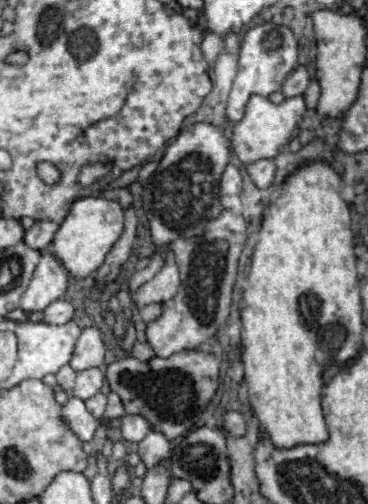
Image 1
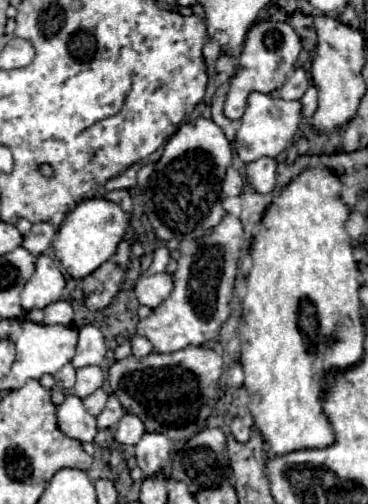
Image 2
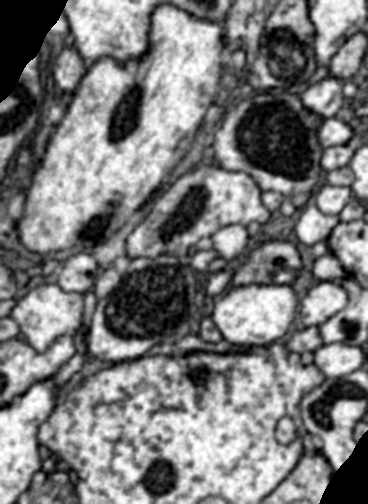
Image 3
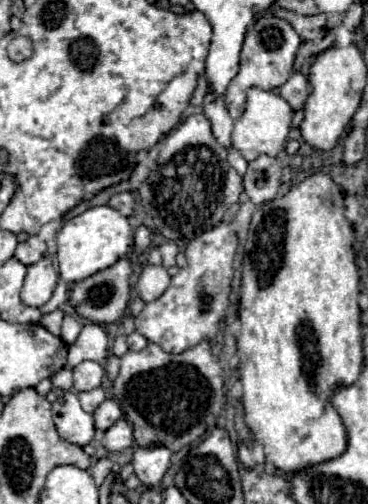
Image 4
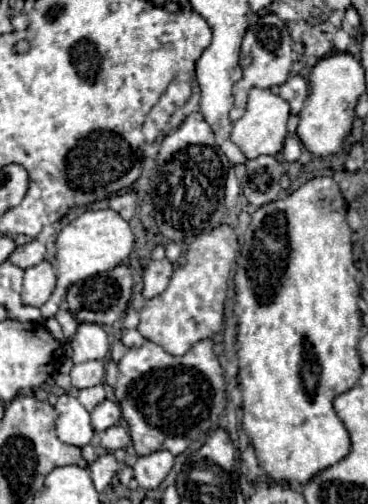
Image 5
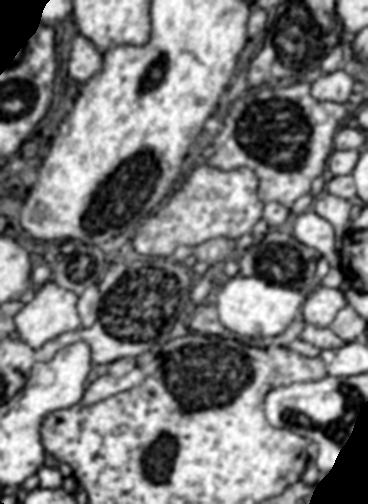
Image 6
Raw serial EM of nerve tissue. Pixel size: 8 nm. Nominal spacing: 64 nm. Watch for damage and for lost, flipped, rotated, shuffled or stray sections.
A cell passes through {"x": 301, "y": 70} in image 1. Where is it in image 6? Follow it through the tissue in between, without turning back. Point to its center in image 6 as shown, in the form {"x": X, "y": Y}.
{"x": 1, "y": 320}

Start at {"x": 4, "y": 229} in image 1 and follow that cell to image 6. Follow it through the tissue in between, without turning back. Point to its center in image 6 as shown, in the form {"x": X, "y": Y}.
{"x": 354, "y": 358}

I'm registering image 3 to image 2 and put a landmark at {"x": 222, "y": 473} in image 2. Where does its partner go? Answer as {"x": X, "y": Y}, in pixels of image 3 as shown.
{"x": 272, "y": 46}

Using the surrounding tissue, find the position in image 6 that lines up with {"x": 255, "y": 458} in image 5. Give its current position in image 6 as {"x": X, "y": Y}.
{"x": 241, "y": 42}

